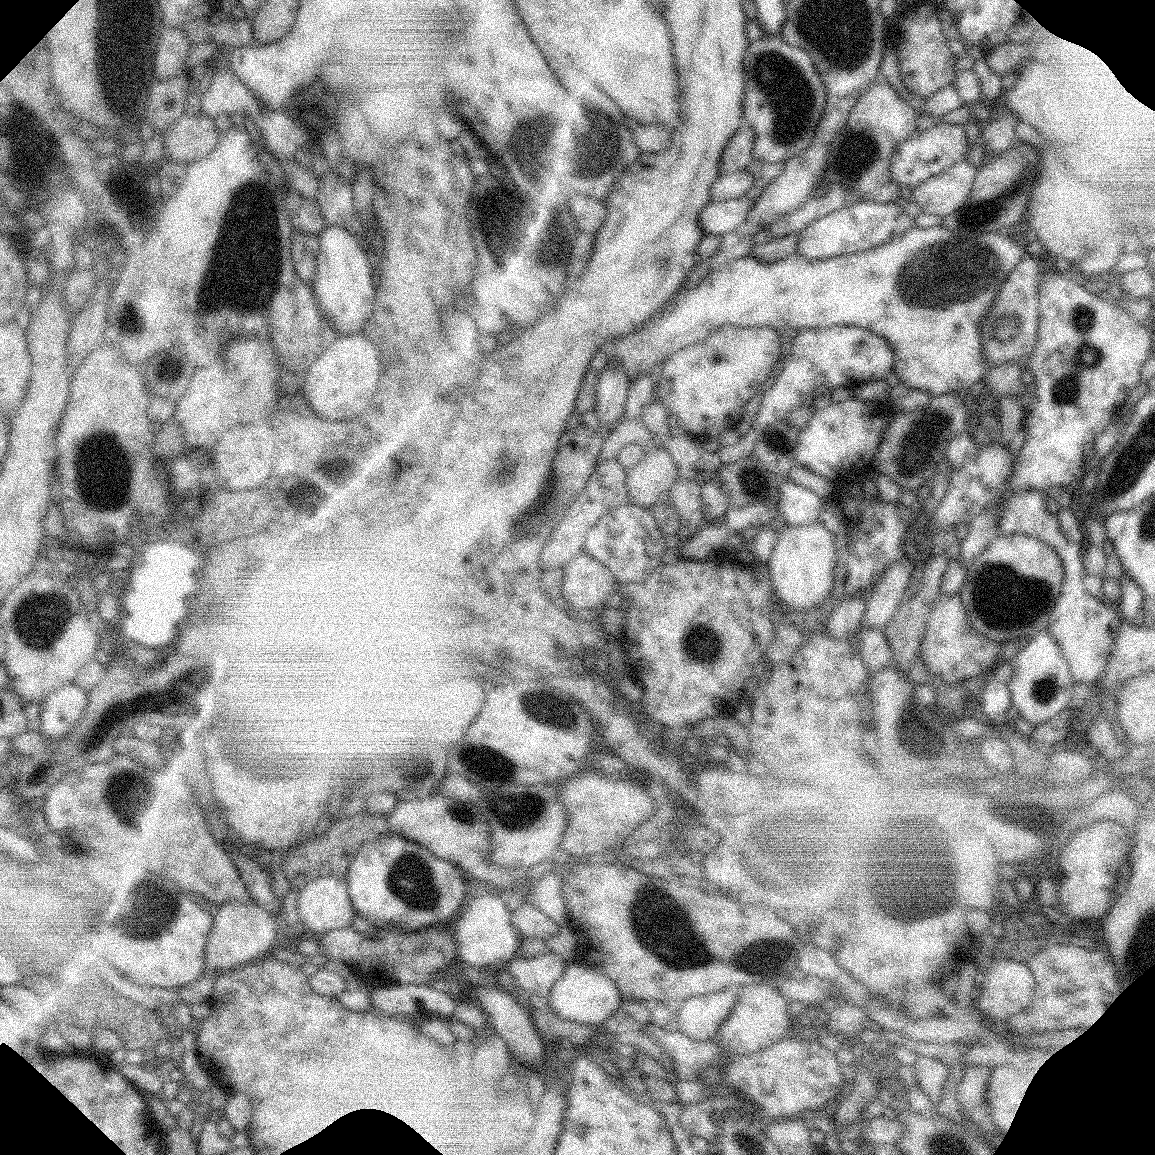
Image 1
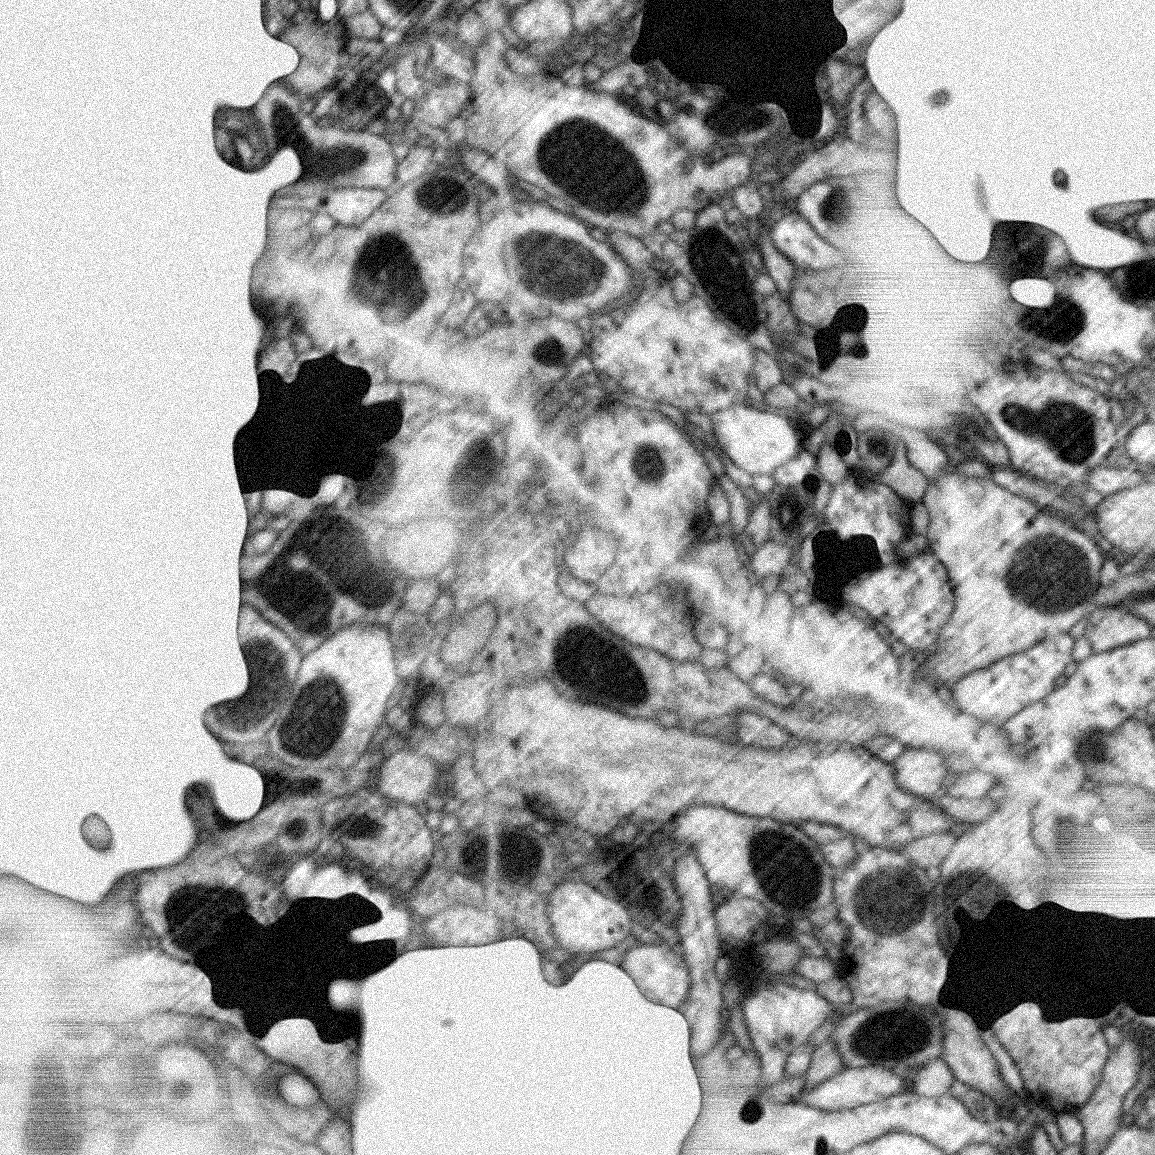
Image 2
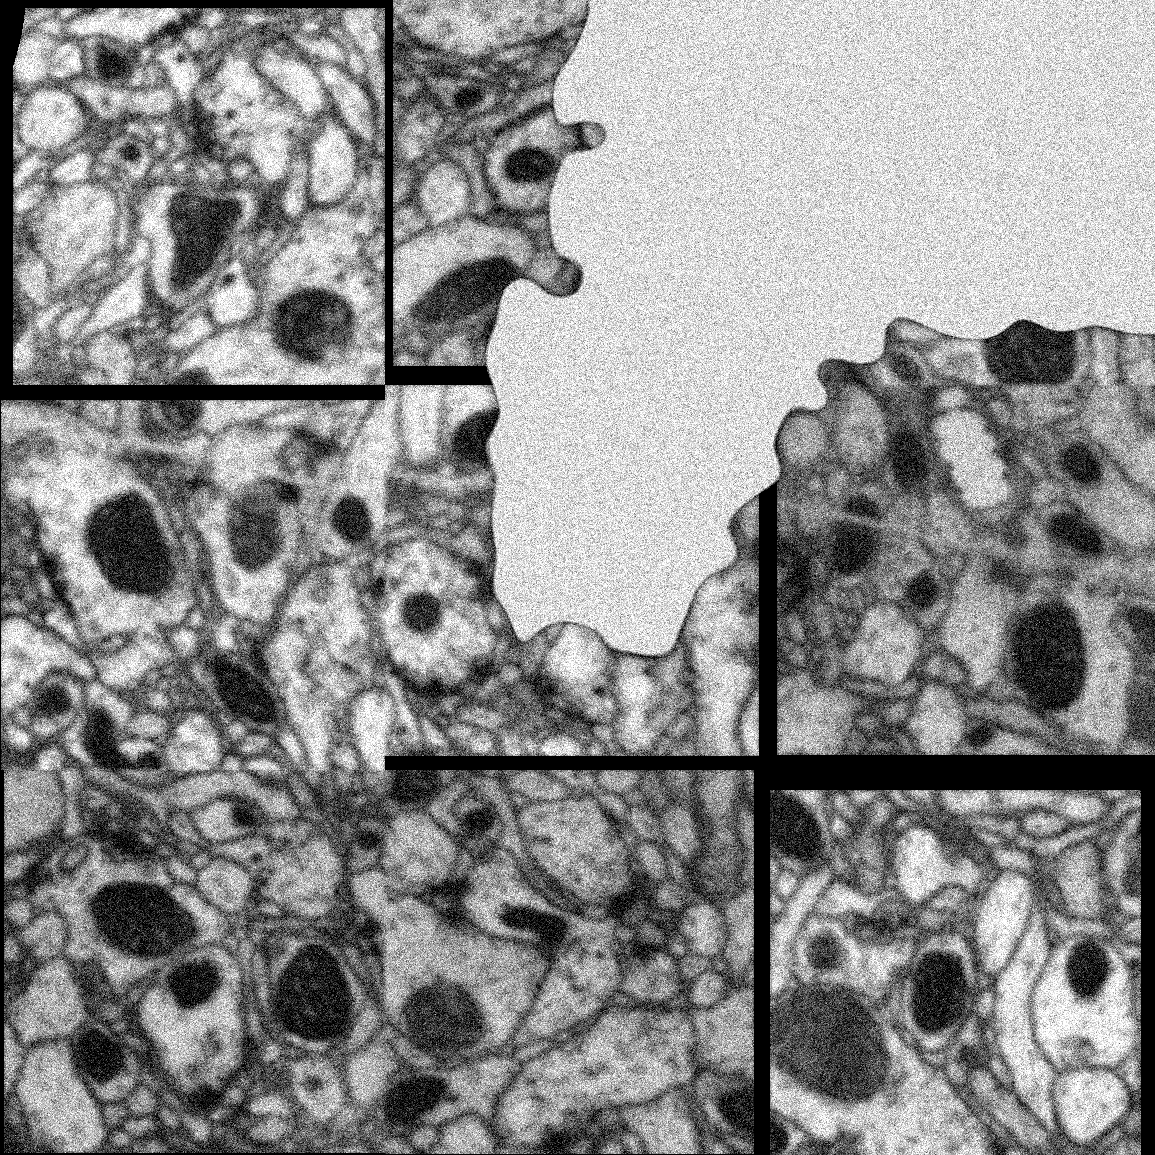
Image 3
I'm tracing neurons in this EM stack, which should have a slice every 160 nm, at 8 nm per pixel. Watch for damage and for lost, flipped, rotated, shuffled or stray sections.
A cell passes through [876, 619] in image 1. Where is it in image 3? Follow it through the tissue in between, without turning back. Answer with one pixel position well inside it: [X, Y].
[295, 866]

